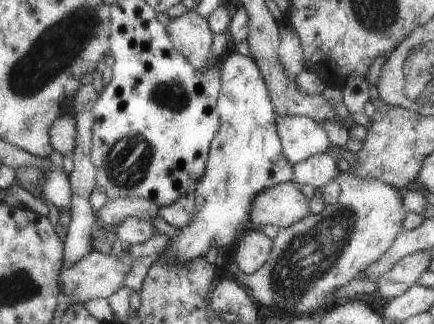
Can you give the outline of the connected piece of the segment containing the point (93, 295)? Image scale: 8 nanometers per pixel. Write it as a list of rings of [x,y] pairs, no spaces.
[[[127,246],[123,250],[126,254],[123,258],[116,258],[111,254],[106,255],[95,249],[85,253],[75,264],[69,265],[61,270],[58,276],[58,282],[61,284],[60,298],[62,306],[79,303],[84,305],[91,299],[106,299],[113,294],[119,287],[123,286],[122,282],[125,275],[130,271],[131,256],[128,254]]]

